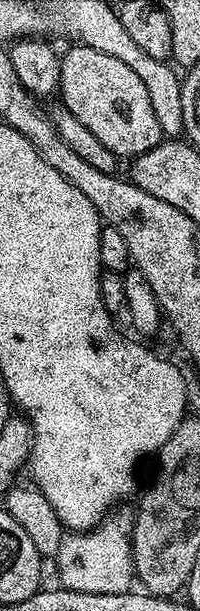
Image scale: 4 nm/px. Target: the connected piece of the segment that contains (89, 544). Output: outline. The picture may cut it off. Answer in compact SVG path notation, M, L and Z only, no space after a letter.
M104 521L93 530L71 532L64 537L53 562L59 569L58 585L65 590L93 592L94 594L125 594L132 589L136 577L132 562L131 539L128 531Z

